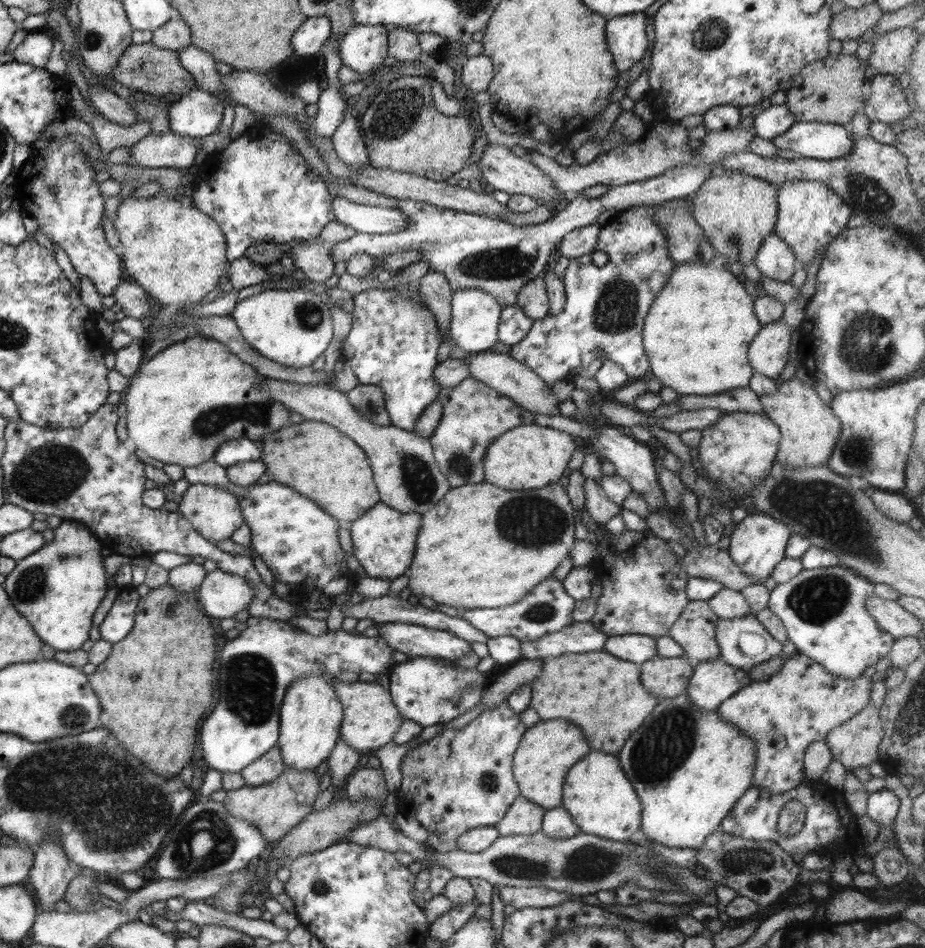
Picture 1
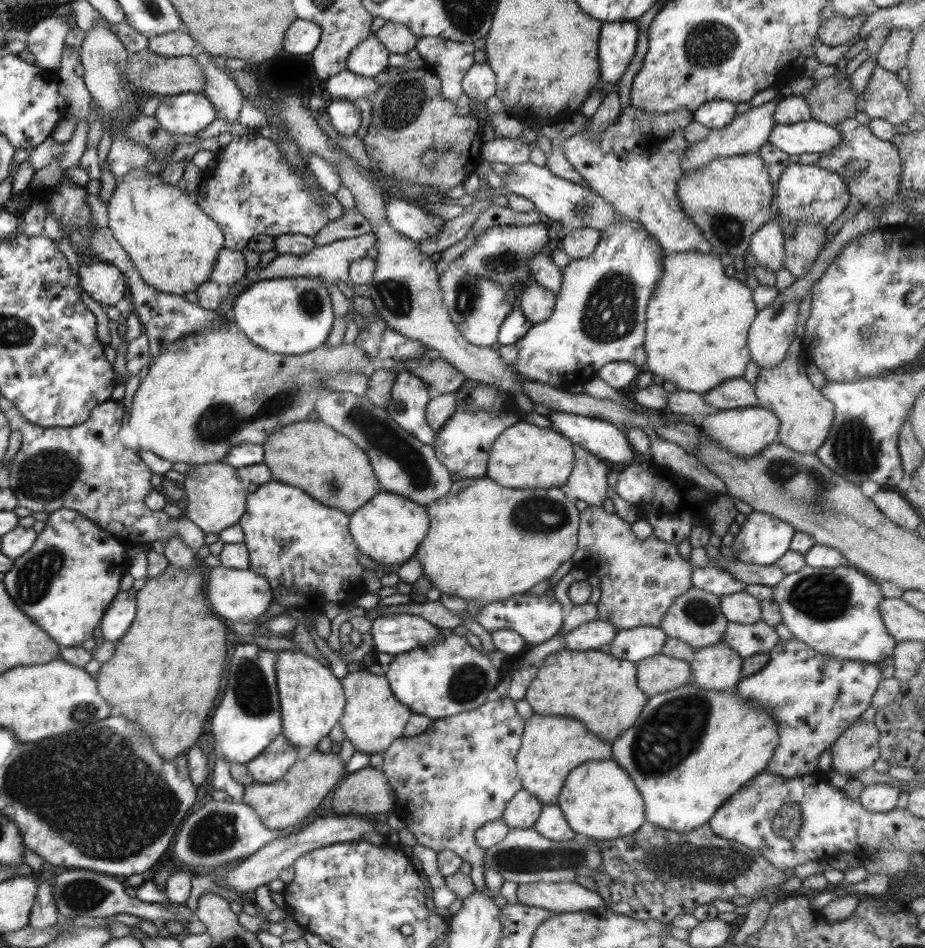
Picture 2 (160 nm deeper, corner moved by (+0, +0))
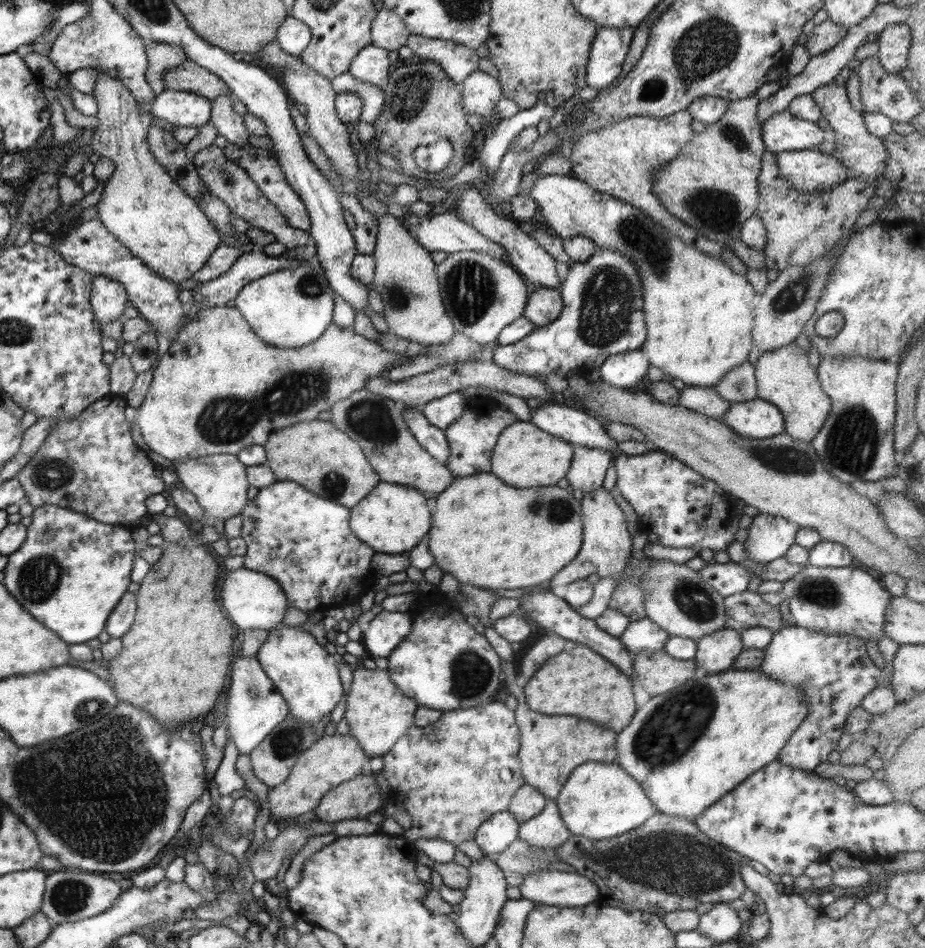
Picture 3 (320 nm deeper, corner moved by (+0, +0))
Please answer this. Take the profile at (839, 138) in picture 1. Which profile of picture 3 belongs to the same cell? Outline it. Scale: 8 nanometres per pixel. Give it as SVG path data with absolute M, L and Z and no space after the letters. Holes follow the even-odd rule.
M790 112L772 114L761 125L765 147L772 152L814 149L824 142L824 130L814 122L792 116Z

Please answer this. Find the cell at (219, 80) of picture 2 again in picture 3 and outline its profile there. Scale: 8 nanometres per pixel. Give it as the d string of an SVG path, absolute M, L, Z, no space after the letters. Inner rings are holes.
M225 94L212 100L210 124L217 128L217 133L224 136L229 144L238 146L251 145L244 118L234 112L232 94Z

